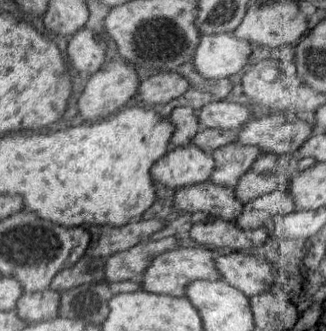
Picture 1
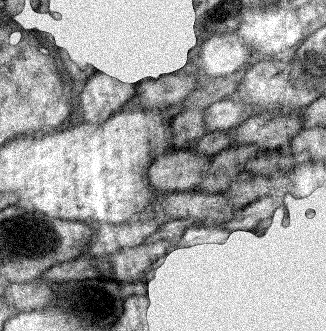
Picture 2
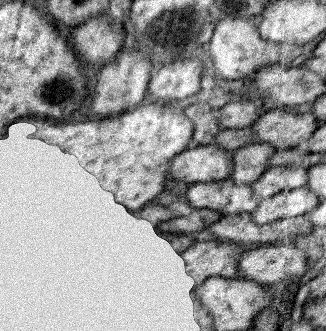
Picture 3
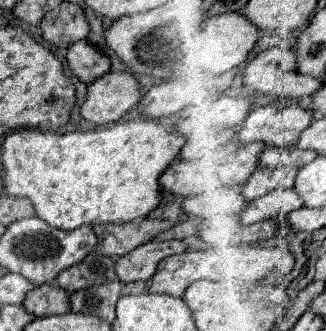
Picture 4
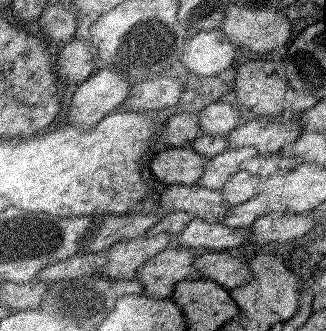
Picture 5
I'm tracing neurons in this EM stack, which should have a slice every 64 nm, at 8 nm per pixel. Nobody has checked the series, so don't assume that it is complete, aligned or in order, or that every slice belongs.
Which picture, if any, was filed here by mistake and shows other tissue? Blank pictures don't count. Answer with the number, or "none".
none

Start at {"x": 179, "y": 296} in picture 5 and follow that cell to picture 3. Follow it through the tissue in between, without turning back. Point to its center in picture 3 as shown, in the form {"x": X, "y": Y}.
{"x": 234, "y": 303}

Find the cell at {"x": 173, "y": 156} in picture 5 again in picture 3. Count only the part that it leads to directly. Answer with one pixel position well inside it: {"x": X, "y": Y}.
{"x": 199, "y": 164}

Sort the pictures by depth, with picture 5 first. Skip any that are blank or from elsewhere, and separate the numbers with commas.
5, 2, 1, 4, 3

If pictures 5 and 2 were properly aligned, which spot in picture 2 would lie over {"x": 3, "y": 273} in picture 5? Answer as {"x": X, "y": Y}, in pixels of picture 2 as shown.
{"x": 5, "y": 274}

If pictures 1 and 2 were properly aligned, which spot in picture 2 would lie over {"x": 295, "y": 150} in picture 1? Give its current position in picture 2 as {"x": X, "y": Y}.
{"x": 292, "y": 143}

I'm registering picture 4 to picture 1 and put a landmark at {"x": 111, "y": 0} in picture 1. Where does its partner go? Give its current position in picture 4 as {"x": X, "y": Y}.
{"x": 104, "y": 16}

